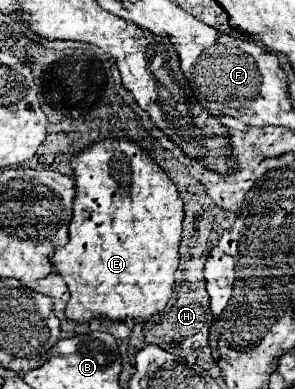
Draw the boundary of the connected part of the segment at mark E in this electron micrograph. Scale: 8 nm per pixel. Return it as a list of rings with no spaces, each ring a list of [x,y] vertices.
[[[106,137],[102,141],[96,141],[90,147],[78,151],[72,157],[70,165],[72,165],[74,181],[76,181],[74,183],[76,195],[74,195],[74,209],[72,209],[74,213],[72,213],[72,219],[70,219],[70,241],[62,249],[56,249],[52,253],[54,269],[64,277],[64,281],[70,289],[70,301],[66,305],[66,317],[74,319],[74,321],[90,321],[90,319],[96,319],[96,317],[112,319],[112,321],[124,321],[128,317],[144,319],[144,321],[150,319],[154,313],[164,309],[164,305],[172,297],[172,289],[174,289],[174,273],[176,273],[176,267],[178,267],[178,245],[180,245],[180,239],[182,239],[182,217],[184,217],[182,199],[178,197],[176,185],[156,165],[156,161],[152,157],[148,157],[148,153],[140,145],[136,145],[134,141],[130,141],[126,137]]]

